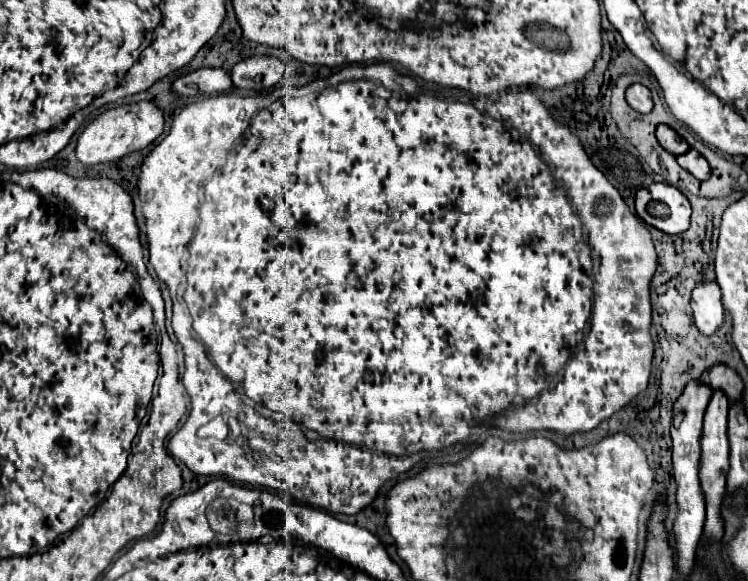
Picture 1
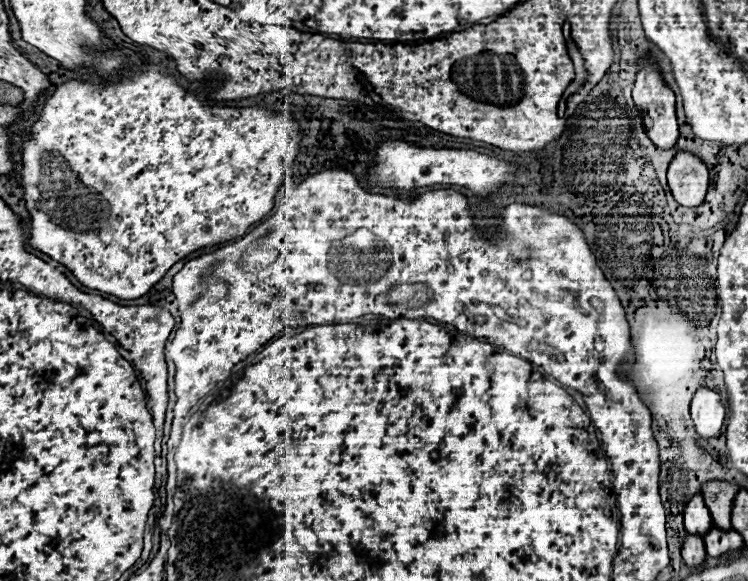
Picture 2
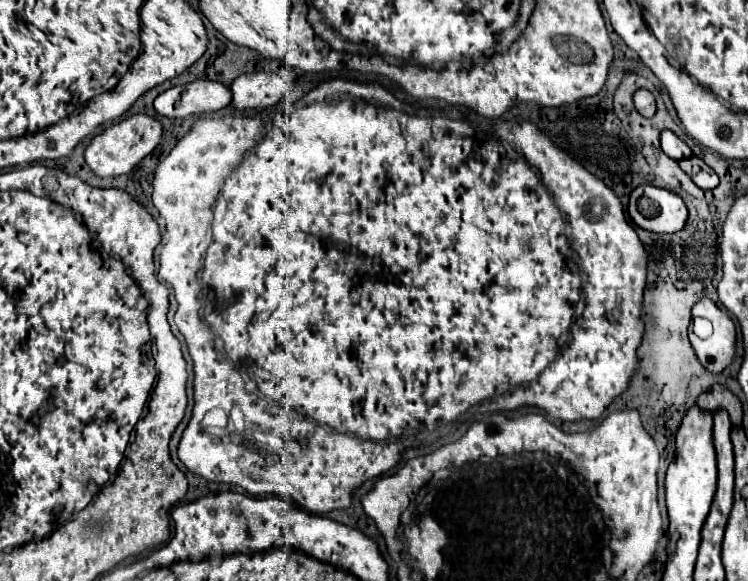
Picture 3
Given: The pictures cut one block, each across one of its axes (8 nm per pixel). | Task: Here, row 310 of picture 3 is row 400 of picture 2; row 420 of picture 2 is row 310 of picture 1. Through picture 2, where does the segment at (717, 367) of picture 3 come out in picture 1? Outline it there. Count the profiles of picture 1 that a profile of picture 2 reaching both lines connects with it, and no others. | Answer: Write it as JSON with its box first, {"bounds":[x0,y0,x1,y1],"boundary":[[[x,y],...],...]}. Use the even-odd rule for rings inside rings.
{"bounds":[692,280,724,336],"boundary":[[[716,280],[700,282],[692,290],[692,310],[696,328],[704,336],[712,336],[722,326],[724,308],[720,302],[720,286],[716,284]]]}

